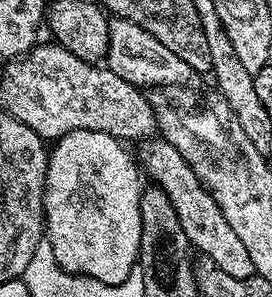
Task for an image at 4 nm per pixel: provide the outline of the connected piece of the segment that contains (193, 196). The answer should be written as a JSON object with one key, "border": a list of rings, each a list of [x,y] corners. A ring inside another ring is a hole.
{"border":[[[164,139],[146,140],[141,147],[140,164],[147,177],[149,172],[148,180],[159,186],[171,199],[171,205],[179,215],[179,223],[183,223],[183,231],[190,246],[202,256],[211,258],[218,267],[227,271],[227,275],[235,275],[237,279],[254,276],[251,254],[247,252],[247,246],[239,240],[239,235],[235,235],[231,223],[227,223],[227,215],[223,215],[219,203],[202,185],[187,159],[183,159],[183,155],[179,155],[179,151],[175,151],[175,147],[171,147],[171,143]]]}

